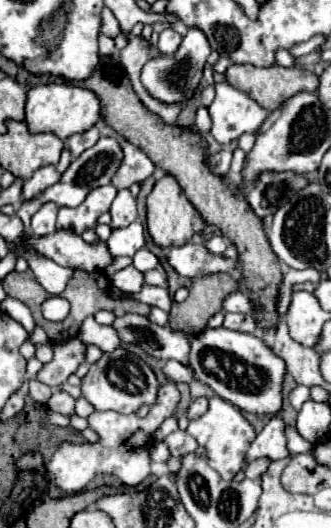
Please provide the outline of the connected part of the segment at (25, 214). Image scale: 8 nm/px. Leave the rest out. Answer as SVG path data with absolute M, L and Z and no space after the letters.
M101 136L93 148L85 150L77 160L71 162L71 166L65 170L65 174L61 176L61 180L57 184L49 186L39 198L27 200L27 202L23 202L19 206L17 216L21 218L25 230L29 230L31 216L39 210L41 204L53 200L53 202L57 202L57 206L79 206L93 188L99 188L99 186L105 186L105 184L111 182L111 178L115 176L121 162L123 162L123 150L119 146L119 136Z

